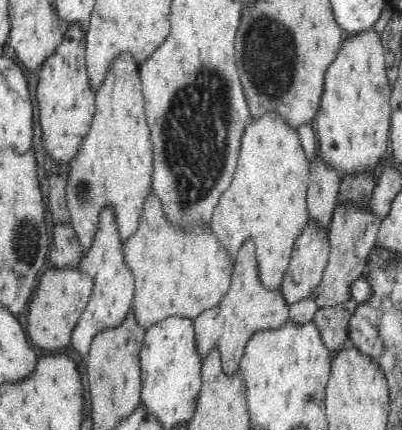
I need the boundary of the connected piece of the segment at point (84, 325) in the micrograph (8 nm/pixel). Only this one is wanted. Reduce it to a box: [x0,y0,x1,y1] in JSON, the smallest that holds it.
[71,208,135,358]

